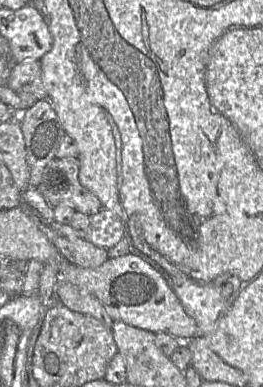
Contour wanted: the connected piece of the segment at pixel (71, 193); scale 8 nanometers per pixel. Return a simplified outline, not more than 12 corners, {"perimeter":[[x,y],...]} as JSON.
{"perimeter":[[56,157],[36,189],[53,209],[91,217],[103,207],[81,184],[78,157]]}

